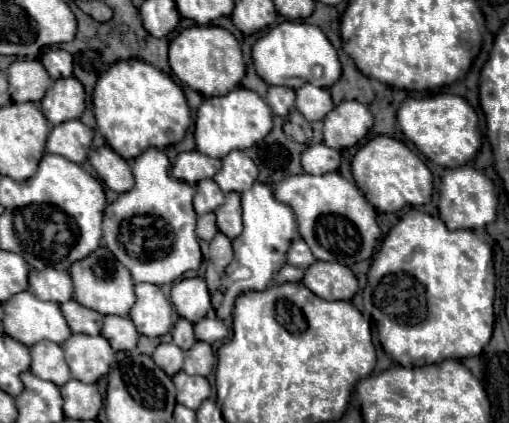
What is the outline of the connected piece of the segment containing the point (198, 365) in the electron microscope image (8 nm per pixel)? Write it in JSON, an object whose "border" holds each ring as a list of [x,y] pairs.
{"border":[[[195,342],[193,348],[189,348],[185,352],[185,372],[195,376],[209,376],[209,372],[213,370],[213,364],[215,364],[215,356],[213,356],[213,350],[209,344],[205,342]]]}

